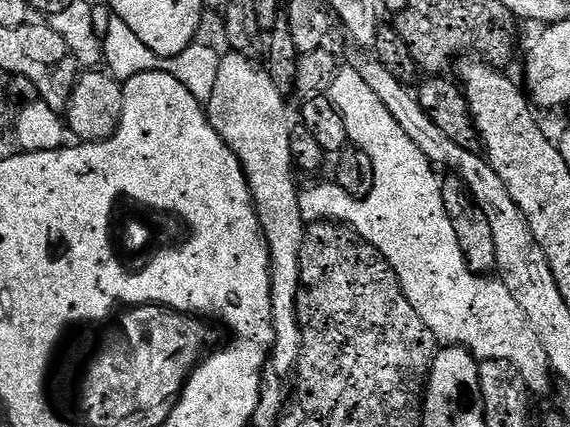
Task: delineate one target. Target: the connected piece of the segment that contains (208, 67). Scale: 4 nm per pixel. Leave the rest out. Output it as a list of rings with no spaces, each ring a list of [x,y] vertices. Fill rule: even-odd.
[[[115,17],[108,19],[103,35],[103,66],[118,82],[124,84],[128,78],[139,76],[145,70],[162,70],[175,76],[175,80],[179,80],[179,84],[183,84],[183,88],[187,88],[187,92],[191,92],[191,96],[195,96],[195,100],[202,104],[208,104],[211,92],[215,92],[215,80],[219,80],[221,59],[222,55],[217,54],[215,47],[200,44],[187,47],[173,58],[161,58],[148,50],[143,40],[139,40],[139,36],[135,36],[135,32],[131,32],[131,28],[123,24],[123,20]]]

